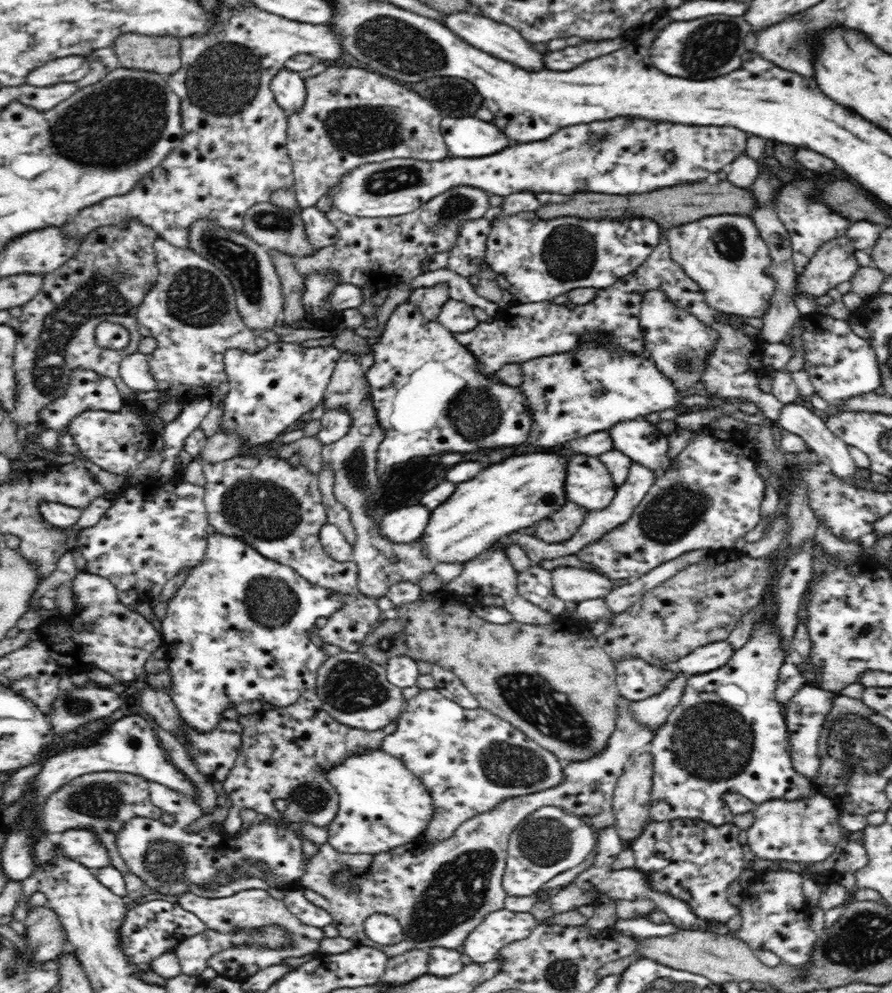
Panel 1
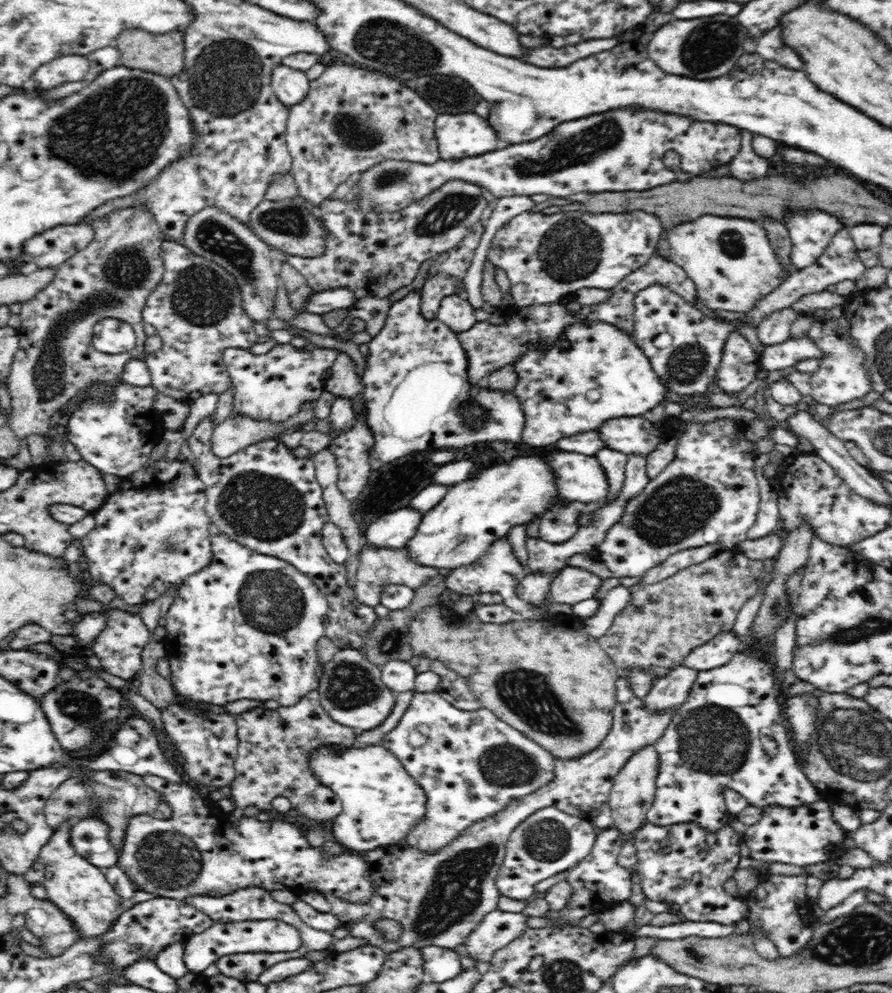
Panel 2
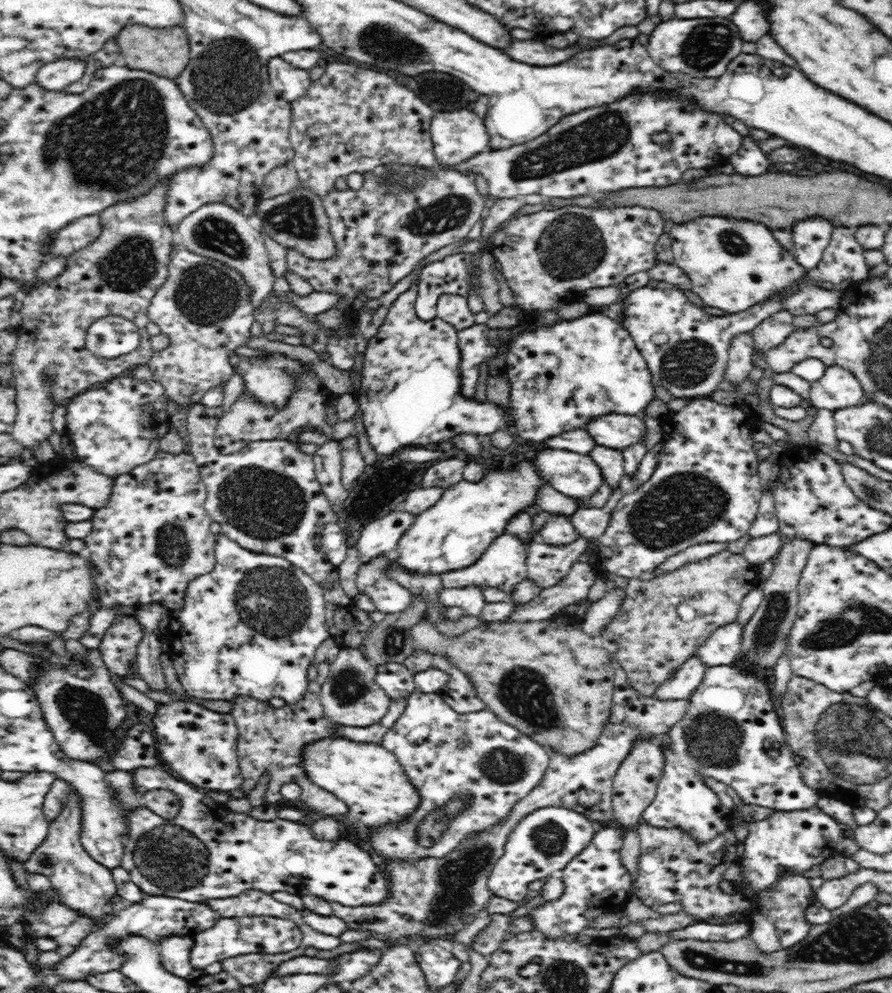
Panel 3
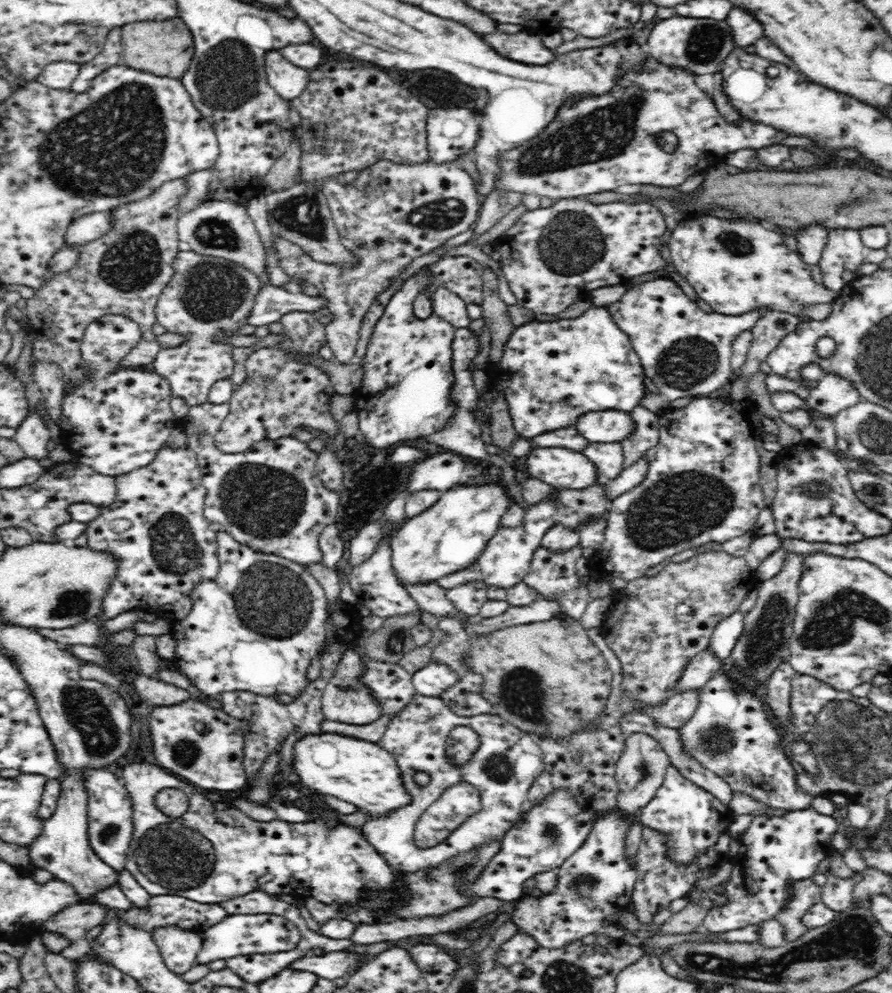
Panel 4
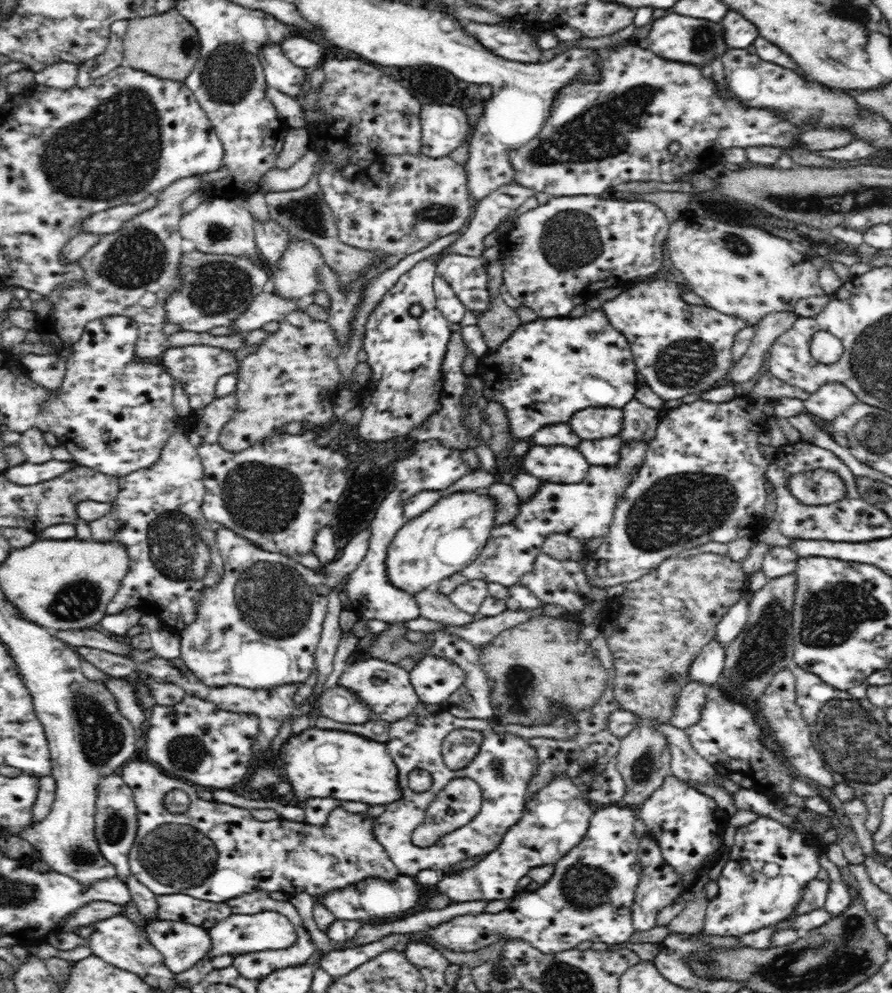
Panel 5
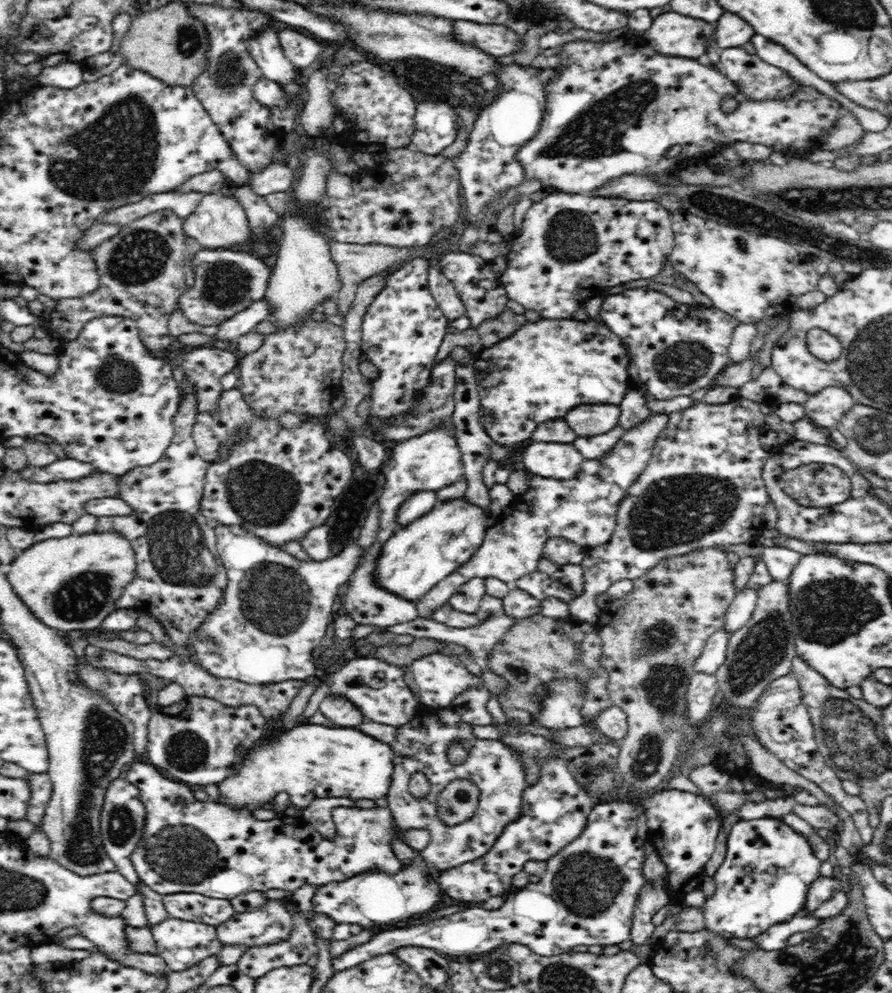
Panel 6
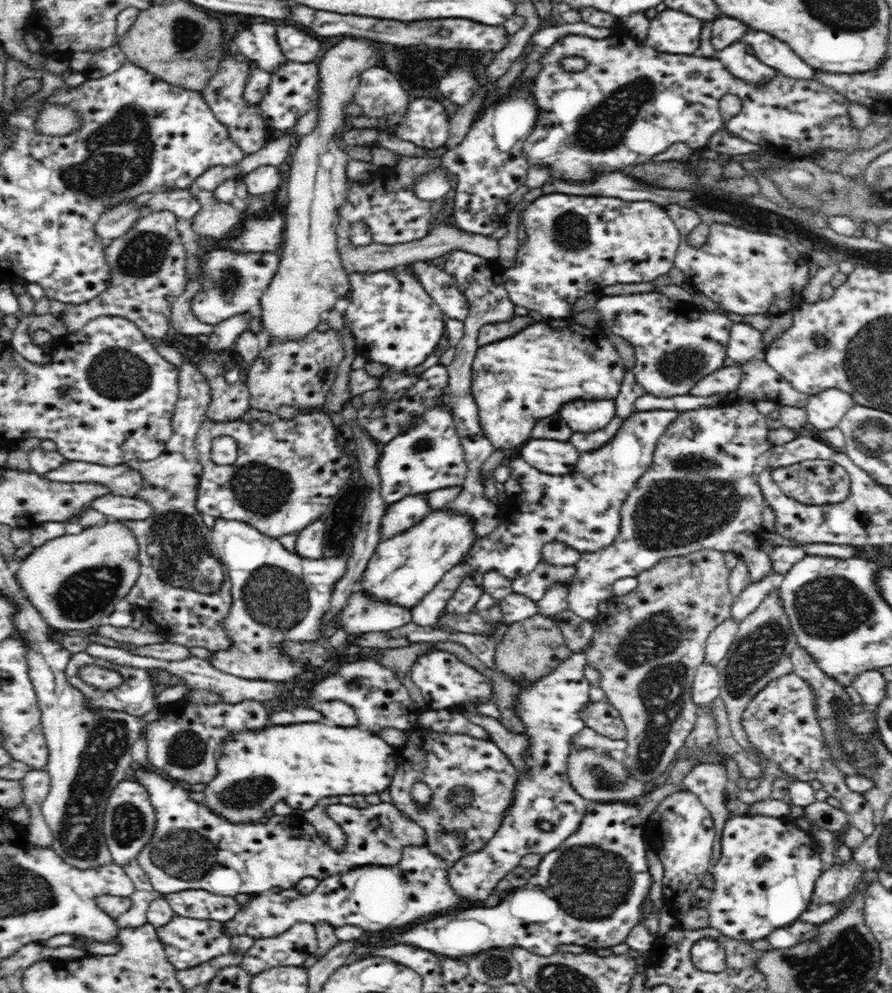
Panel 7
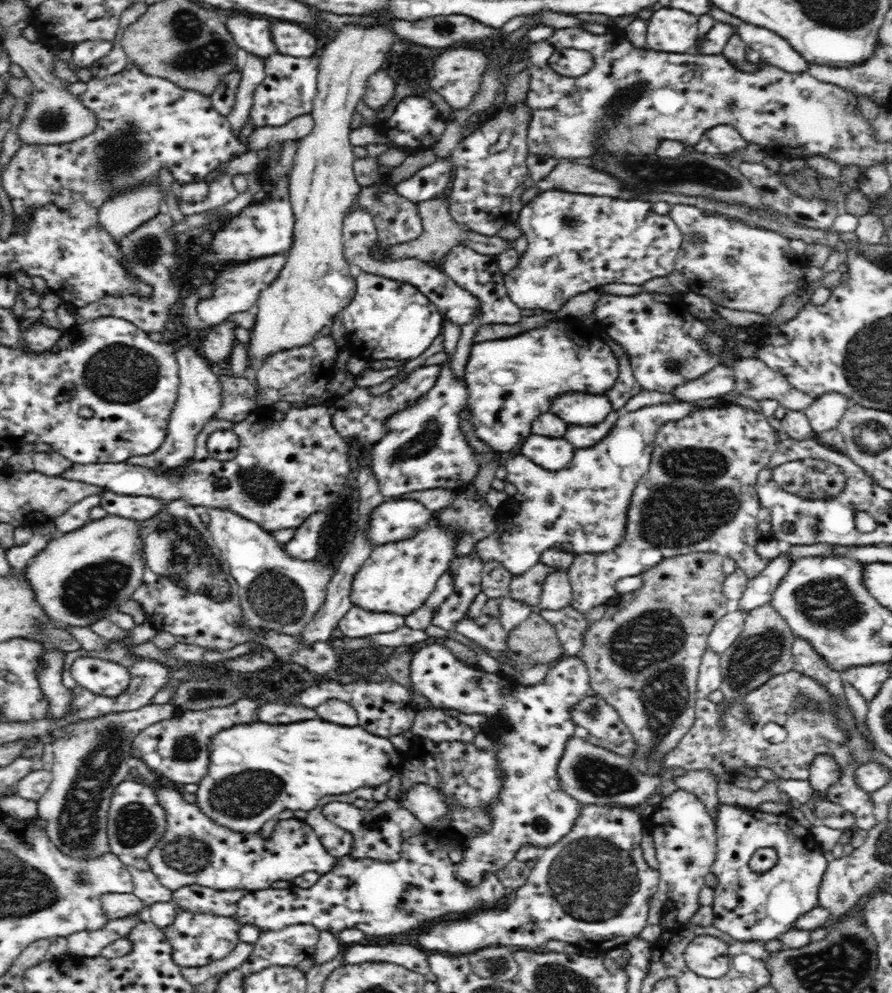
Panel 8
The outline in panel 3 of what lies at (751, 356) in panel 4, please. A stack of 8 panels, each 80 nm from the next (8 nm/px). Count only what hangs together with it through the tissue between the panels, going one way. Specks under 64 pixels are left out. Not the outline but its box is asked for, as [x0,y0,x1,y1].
[750,312,795,353]

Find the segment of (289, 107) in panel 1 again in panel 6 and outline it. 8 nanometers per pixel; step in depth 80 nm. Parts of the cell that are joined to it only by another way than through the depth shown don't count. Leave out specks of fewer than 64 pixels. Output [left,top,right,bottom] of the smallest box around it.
[249,29,300,88]

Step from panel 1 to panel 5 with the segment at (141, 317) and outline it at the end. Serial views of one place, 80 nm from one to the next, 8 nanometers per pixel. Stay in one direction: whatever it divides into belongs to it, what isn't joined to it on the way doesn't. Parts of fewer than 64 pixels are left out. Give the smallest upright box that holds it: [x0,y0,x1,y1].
[156,249,270,410]

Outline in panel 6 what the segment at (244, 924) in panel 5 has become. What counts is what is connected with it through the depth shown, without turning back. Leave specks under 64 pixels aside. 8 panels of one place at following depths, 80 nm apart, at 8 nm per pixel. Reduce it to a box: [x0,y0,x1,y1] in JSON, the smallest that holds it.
[216,897,293,948]

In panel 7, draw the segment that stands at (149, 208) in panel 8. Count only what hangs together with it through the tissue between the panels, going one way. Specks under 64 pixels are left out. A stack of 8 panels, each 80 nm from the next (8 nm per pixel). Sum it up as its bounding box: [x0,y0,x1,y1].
[94,199,144,242]

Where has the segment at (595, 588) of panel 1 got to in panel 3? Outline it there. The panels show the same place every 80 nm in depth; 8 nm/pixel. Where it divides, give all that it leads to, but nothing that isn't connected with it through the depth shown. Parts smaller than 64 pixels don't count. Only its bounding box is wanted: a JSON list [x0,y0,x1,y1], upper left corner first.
[509,561,596,622]

